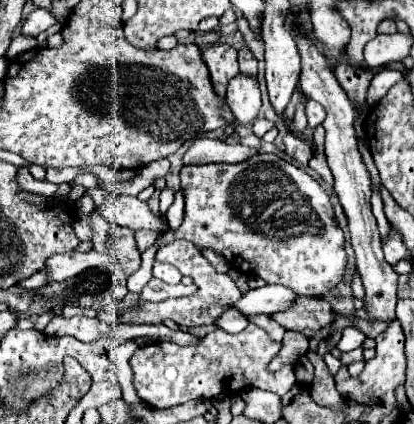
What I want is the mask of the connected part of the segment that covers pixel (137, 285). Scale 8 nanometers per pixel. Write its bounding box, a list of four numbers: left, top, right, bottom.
[127,249,157,293]

